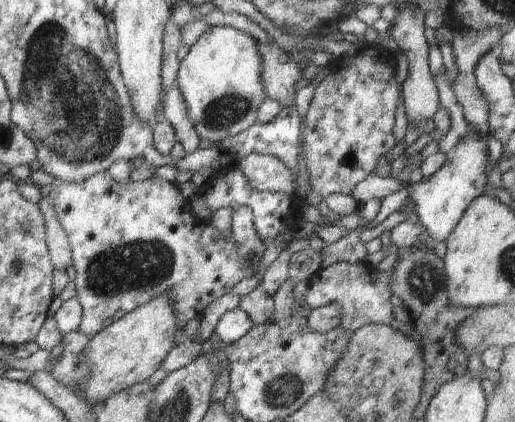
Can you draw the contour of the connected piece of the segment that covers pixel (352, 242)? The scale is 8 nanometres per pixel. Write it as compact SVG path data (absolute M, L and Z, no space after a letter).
M364 227L352 230L348 236L342 237L339 241L325 246L320 253L321 268L333 265L334 263L347 262L350 264L365 262L366 245L360 241L359 235Z

